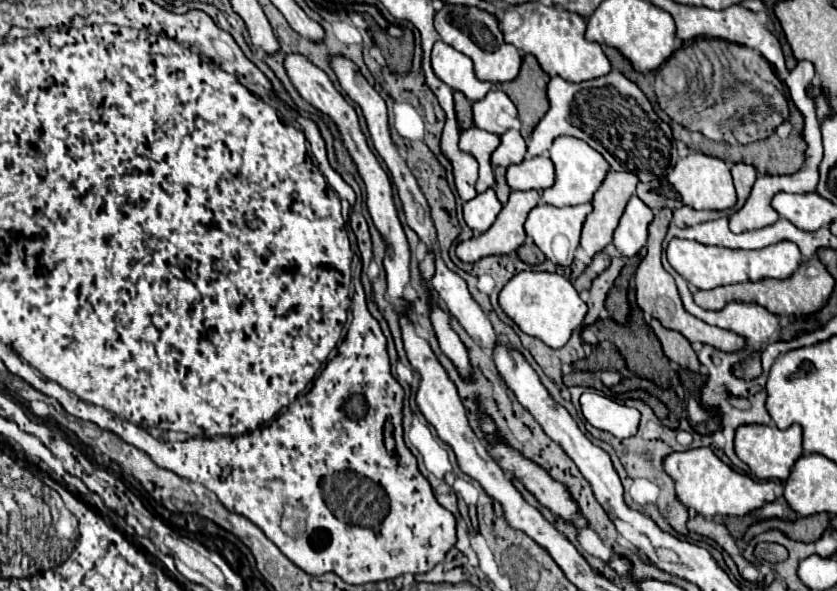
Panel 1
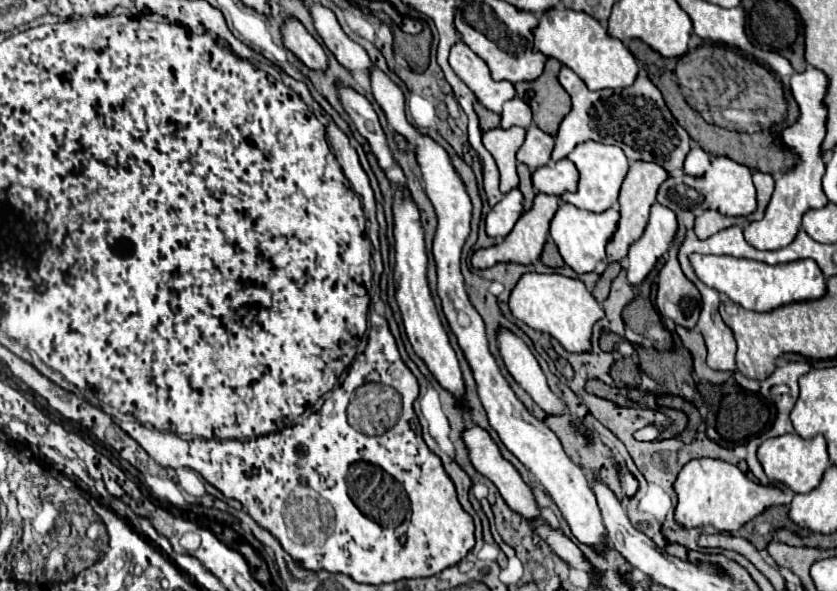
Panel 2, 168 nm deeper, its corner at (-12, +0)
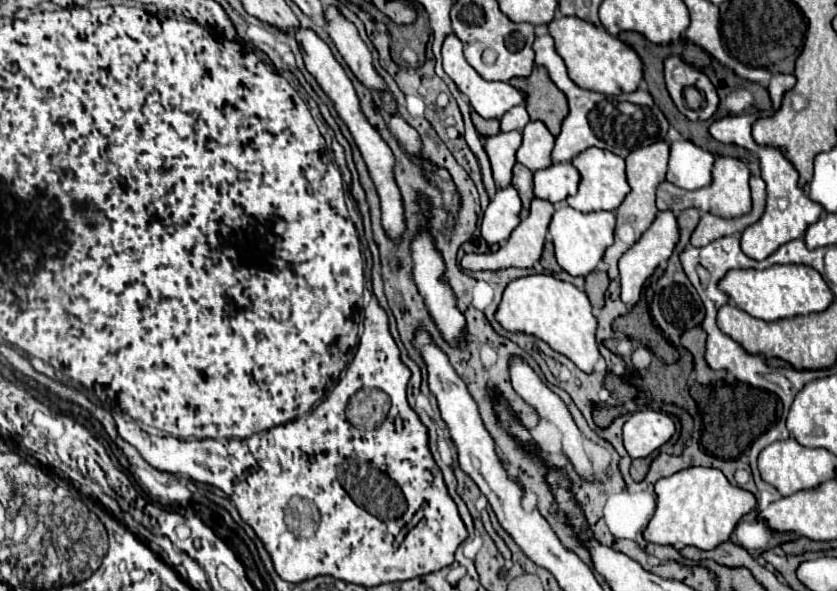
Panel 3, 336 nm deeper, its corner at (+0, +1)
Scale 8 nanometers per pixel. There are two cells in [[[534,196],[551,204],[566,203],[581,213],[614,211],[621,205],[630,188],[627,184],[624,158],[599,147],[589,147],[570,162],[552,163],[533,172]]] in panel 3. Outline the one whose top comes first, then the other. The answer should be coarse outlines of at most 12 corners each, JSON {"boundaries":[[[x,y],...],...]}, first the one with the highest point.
{"boundaries":[[[589,147],[571,159],[579,171],[581,213],[614,211],[630,188],[624,158]],[[571,162],[534,171],[534,196],[557,205],[576,195]]]}

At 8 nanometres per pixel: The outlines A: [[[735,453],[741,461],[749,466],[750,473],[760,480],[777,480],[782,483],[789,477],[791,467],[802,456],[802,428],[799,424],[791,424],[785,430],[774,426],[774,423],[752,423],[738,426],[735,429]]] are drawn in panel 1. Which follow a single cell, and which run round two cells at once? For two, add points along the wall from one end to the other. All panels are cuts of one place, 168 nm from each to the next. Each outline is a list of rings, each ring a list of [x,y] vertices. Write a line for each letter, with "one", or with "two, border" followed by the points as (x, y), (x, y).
A: one

